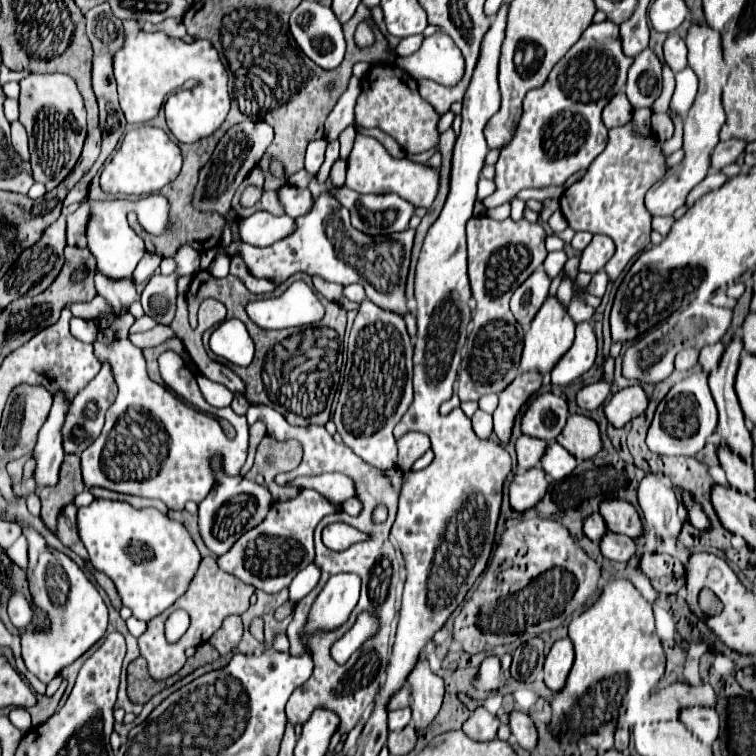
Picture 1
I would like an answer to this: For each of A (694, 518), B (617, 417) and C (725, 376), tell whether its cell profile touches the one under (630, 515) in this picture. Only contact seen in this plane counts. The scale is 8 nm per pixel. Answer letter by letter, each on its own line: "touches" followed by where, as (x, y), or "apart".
A: apart
B: apart
C: apart

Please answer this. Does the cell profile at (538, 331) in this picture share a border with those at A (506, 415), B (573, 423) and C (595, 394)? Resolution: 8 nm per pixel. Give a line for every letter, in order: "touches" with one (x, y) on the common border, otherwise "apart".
A: touches (532, 370)
B: apart
C: apart

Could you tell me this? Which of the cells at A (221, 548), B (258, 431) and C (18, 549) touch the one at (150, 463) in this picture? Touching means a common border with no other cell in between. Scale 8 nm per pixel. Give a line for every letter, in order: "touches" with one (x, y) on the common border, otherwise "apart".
A: touches (210, 489)
B: touches (246, 451)
C: apart

